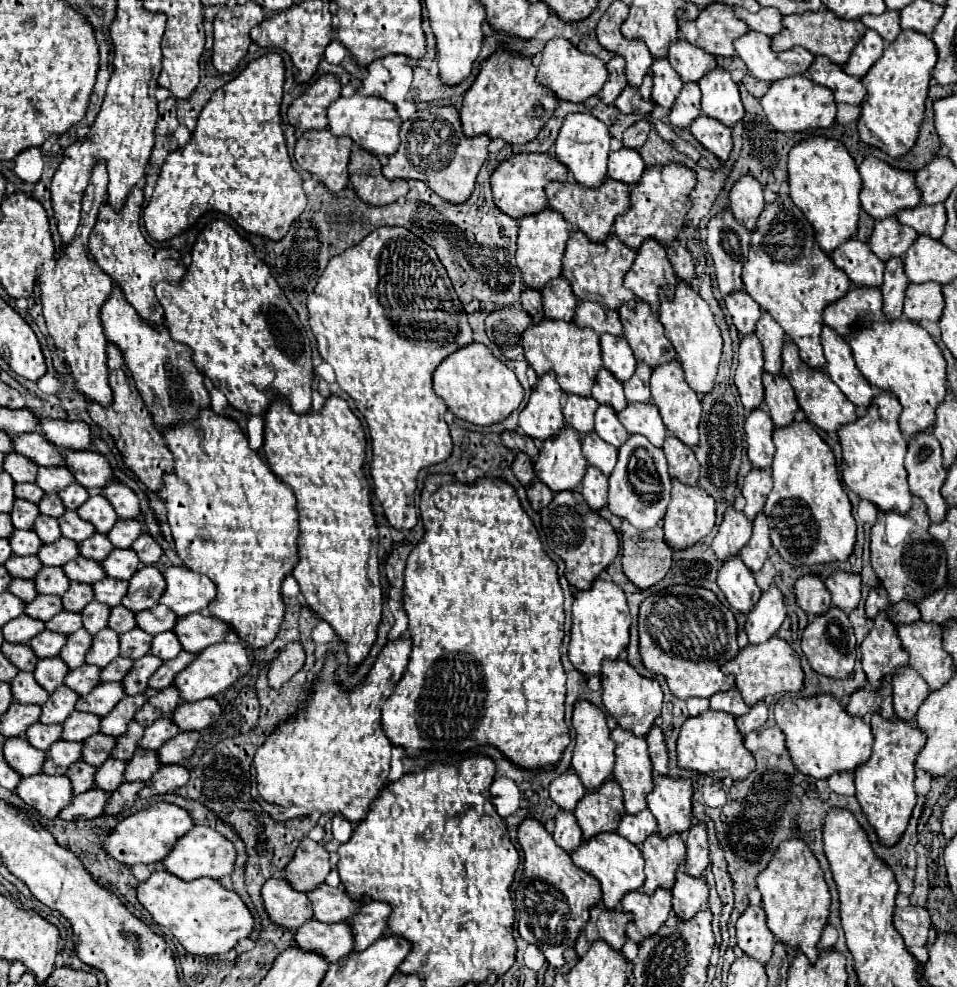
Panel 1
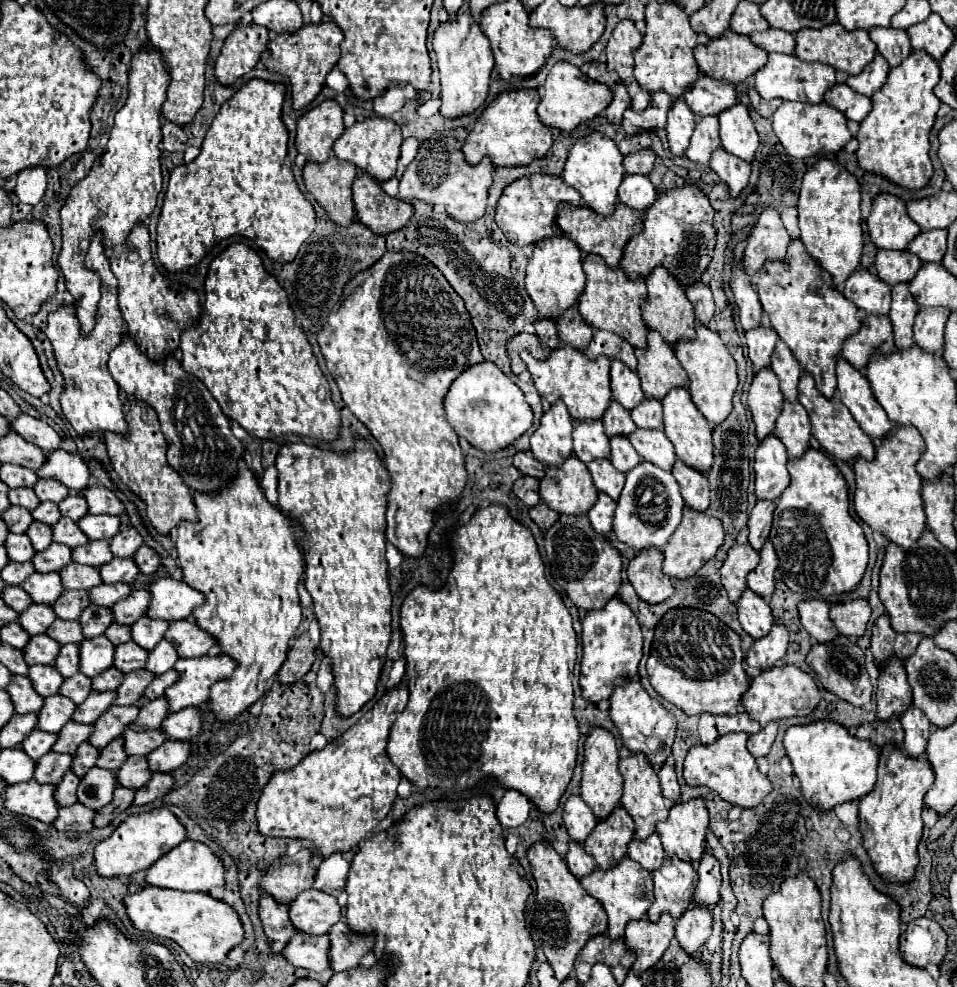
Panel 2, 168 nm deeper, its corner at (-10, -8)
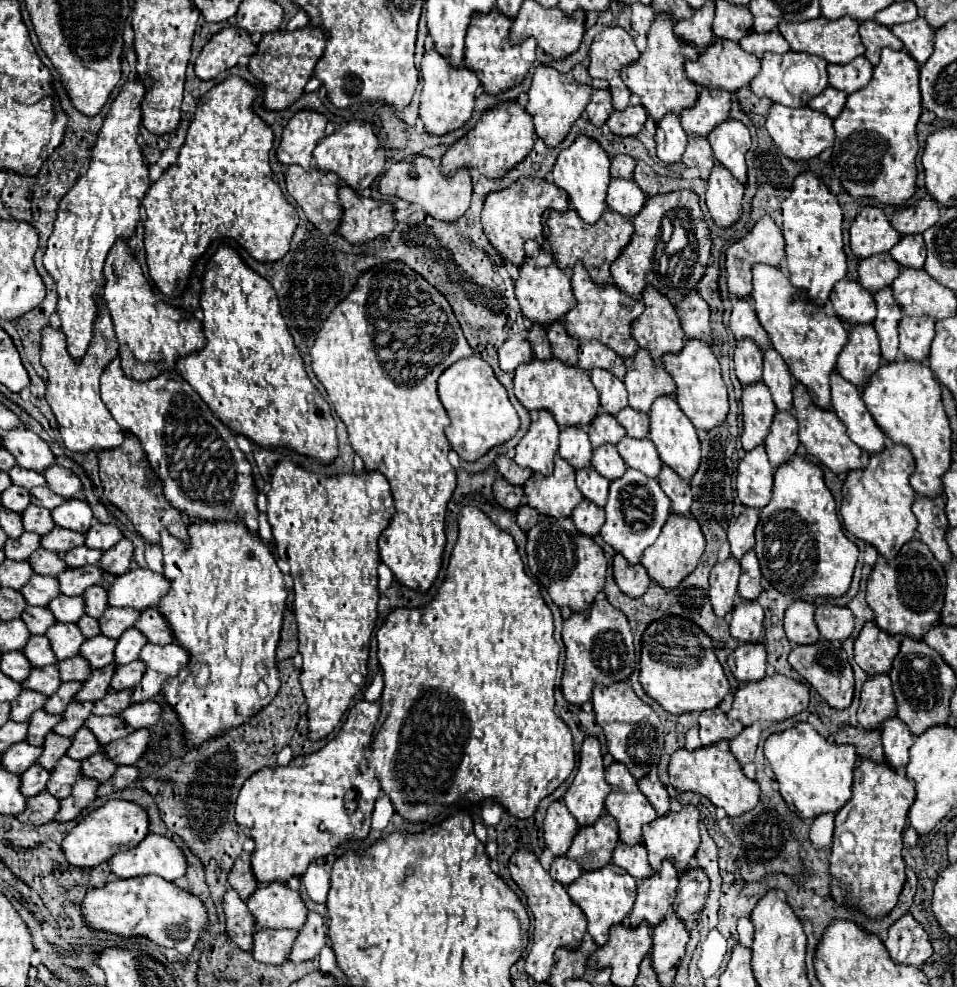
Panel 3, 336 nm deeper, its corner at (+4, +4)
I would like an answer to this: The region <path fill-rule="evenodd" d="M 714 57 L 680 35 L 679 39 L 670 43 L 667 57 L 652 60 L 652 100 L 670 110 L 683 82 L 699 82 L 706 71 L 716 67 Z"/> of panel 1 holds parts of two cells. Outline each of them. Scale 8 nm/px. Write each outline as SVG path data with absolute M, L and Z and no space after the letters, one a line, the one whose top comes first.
M683 36L670 43L667 58L683 82L699 82L706 71L716 67L715 56L689 43Z
M667 57L653 58L651 68L653 76L652 100L657 105L670 110L683 87L682 78L672 67Z

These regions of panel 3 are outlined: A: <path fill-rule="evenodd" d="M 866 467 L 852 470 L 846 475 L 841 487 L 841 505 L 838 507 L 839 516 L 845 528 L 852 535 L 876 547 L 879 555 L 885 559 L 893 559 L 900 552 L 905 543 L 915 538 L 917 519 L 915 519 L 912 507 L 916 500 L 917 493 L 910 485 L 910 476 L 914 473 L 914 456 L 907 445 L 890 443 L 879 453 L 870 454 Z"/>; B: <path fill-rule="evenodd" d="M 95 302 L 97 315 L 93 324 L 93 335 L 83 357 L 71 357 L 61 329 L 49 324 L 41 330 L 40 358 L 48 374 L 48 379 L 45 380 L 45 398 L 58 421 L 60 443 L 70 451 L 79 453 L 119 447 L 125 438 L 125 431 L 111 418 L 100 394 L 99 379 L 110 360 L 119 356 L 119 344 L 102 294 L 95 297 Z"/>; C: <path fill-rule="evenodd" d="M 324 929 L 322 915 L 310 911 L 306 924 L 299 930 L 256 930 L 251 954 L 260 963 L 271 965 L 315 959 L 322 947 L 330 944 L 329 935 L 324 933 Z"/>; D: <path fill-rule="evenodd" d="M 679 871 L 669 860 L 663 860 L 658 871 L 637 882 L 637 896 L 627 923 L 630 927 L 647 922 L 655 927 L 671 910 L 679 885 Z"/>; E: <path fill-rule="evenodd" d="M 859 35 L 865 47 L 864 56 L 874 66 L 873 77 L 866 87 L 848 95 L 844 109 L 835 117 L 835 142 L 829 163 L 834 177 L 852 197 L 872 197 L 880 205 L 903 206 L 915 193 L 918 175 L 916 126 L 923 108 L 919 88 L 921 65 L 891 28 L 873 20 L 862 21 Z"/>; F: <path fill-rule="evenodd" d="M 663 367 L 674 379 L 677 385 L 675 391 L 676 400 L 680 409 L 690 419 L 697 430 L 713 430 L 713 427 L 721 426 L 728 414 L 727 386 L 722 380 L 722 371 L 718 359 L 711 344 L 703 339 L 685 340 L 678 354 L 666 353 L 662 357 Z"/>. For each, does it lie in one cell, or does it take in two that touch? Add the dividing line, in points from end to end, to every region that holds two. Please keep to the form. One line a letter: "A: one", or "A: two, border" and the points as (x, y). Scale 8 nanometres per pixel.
A: one
B: one
C: two, border (298, 930), (297, 936), (290, 947), (289, 961)
D: one
E: two, border (903, 48), (885, 47), (880, 52), (880, 58), (874, 66)
F: one

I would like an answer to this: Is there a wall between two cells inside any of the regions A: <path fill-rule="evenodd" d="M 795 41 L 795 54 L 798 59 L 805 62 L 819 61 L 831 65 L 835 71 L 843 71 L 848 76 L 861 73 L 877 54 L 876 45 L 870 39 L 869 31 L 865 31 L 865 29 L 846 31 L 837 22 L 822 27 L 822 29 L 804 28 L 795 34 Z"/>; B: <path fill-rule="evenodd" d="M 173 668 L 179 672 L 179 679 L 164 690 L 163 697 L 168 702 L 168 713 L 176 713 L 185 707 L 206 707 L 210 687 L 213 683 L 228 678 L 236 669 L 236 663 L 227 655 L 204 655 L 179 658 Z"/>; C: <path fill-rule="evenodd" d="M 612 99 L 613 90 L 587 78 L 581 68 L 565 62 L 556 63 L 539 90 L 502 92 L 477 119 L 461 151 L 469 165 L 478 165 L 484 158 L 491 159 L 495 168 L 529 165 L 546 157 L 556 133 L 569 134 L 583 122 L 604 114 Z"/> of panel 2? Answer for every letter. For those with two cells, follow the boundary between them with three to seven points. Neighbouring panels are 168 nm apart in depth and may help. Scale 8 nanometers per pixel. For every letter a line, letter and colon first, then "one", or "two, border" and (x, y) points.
A: one
B: one
C: two, border (539, 90), (538, 95), (540, 98), (536, 109), (537, 115), (545, 126), (556, 132)

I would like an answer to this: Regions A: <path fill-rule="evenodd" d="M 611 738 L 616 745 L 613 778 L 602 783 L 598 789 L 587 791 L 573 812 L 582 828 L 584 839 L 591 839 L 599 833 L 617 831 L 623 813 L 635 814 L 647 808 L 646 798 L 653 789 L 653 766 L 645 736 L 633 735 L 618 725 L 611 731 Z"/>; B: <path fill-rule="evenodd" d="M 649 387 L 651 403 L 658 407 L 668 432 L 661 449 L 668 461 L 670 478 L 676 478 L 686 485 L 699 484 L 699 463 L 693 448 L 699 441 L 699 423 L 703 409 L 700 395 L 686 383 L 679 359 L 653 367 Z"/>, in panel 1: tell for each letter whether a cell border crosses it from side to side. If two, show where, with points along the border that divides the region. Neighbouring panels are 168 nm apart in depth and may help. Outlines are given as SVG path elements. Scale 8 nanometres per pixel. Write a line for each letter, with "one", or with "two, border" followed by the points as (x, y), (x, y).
A: two, border (613, 777), (622, 791), (625, 811)
B: two, border (668, 433), (673, 434), (685, 444), (693, 447)

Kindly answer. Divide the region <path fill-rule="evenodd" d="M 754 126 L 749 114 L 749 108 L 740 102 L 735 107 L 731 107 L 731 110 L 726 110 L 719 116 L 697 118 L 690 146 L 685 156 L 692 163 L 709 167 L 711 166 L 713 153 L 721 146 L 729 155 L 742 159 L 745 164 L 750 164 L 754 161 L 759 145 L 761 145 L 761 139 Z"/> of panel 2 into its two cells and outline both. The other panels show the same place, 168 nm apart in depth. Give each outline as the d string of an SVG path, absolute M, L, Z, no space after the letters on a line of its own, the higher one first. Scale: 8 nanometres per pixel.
M738 102L731 110L726 110L717 116L721 147L729 155L750 164L761 145L761 139L756 133L755 125L749 114L749 108Z
M717 116L697 118L686 157L692 163L711 166L712 155L721 146Z

